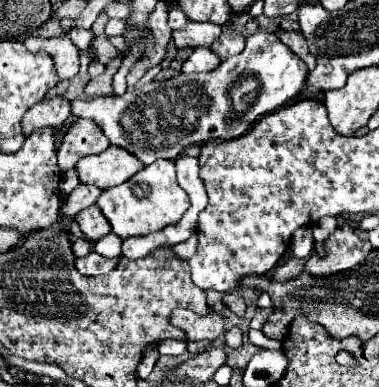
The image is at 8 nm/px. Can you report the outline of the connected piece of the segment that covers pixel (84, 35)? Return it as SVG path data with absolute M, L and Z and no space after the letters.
M75 28L69 35L74 45L80 50L80 71L78 75L80 75L80 77L86 77L86 75L88 75L88 65L90 63L87 56L87 49L94 37L94 33L91 29Z

